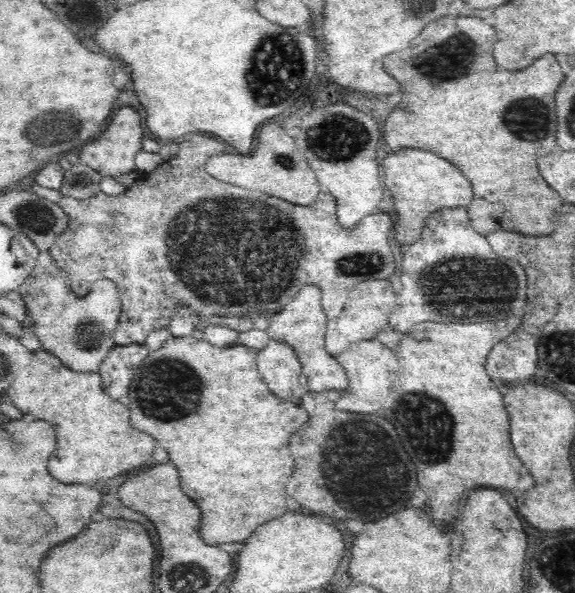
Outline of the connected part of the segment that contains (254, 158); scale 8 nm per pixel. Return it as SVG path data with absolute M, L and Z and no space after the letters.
M276 122L265 123L258 129L255 147L249 154L213 155L207 160L206 170L219 181L263 191L271 197L285 199L300 206L313 205L321 192L318 177L309 165L304 150L297 147L295 139Z

